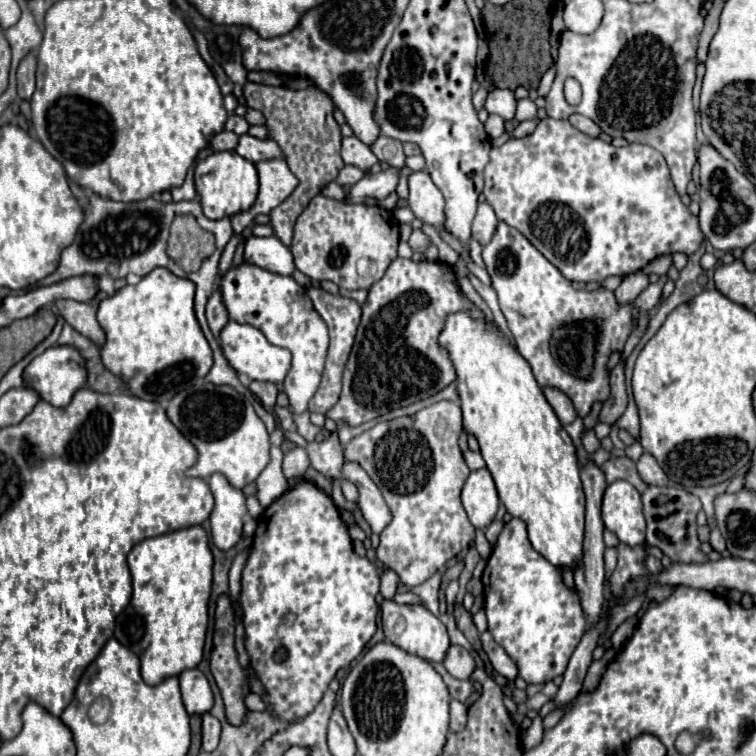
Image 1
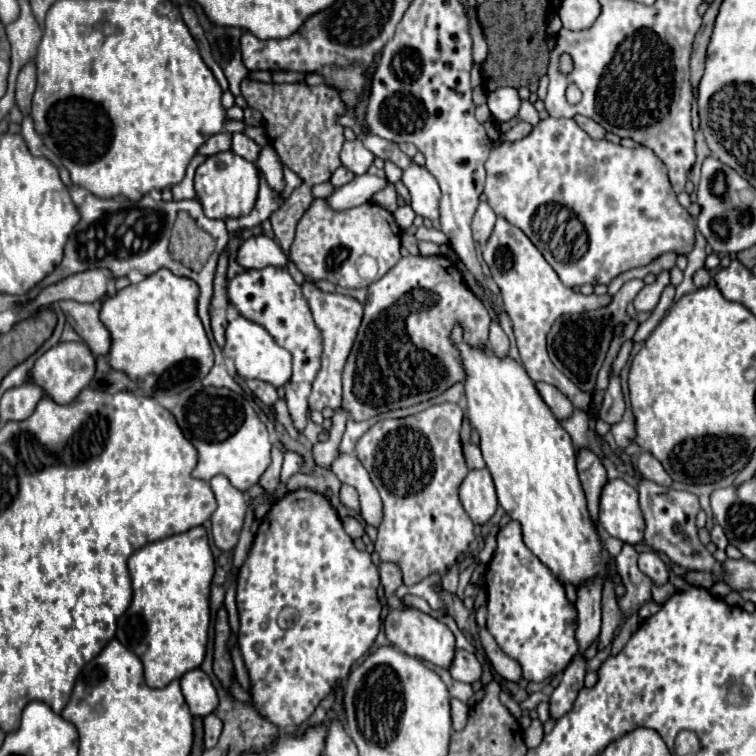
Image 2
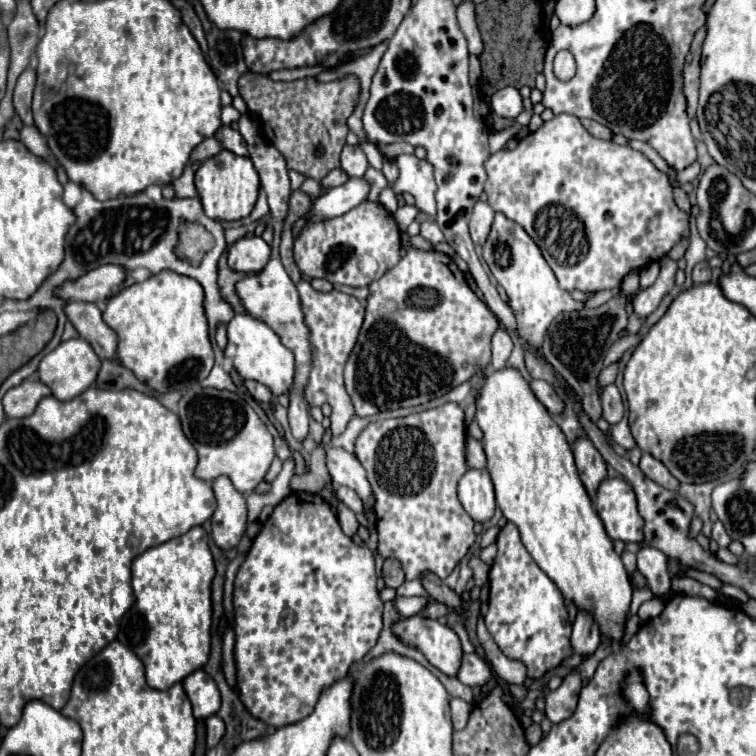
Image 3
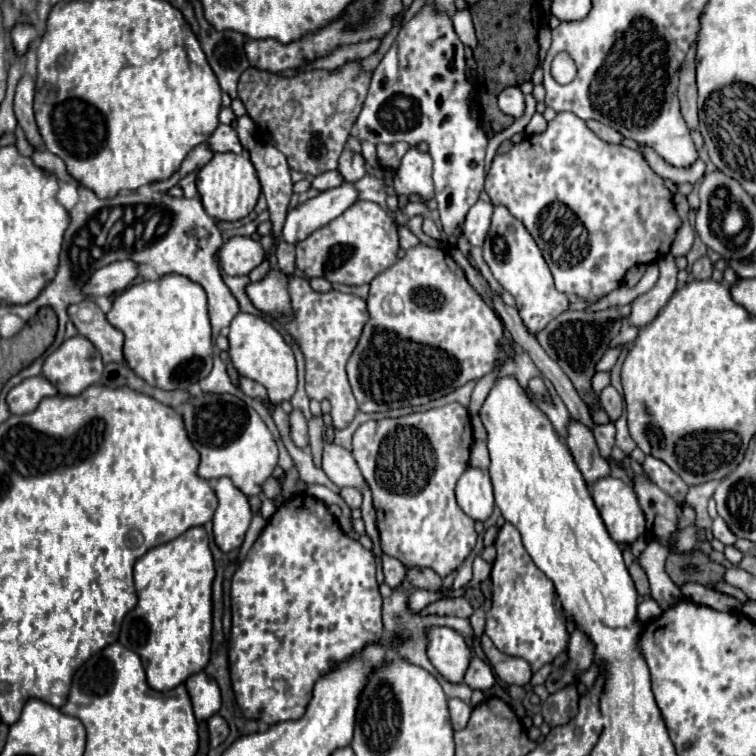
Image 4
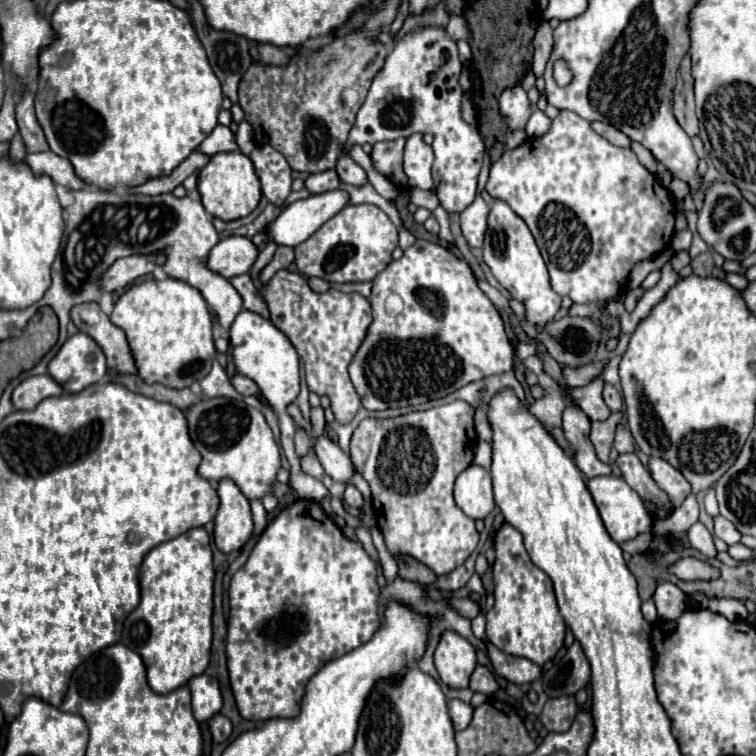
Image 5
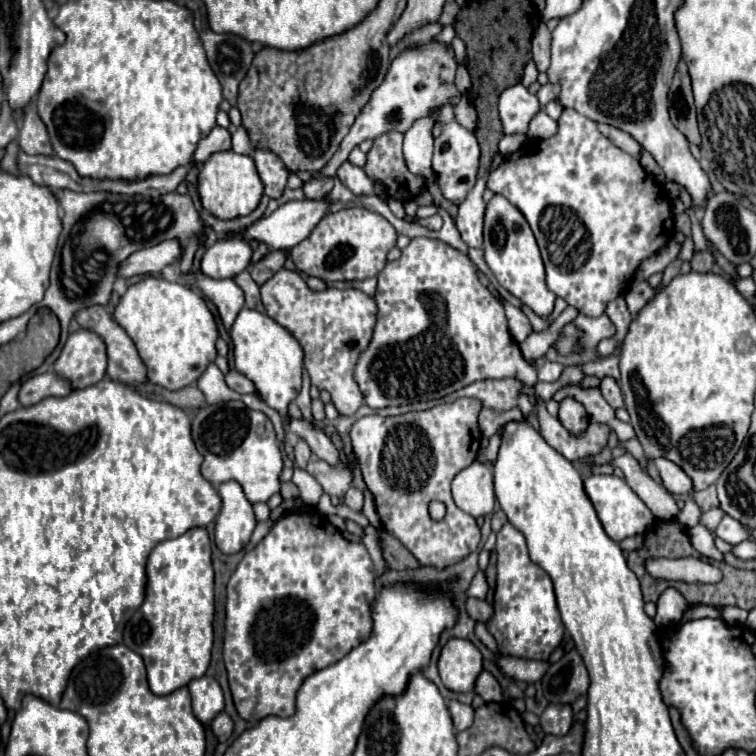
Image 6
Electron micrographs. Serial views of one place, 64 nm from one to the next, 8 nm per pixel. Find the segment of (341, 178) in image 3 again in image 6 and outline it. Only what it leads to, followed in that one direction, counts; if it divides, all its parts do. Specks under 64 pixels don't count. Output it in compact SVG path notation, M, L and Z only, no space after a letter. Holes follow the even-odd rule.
M322 176L322 178L310 178L308 182L304 182L304 194L310 200L320 200L324 198L334 186L334 178L332 176Z

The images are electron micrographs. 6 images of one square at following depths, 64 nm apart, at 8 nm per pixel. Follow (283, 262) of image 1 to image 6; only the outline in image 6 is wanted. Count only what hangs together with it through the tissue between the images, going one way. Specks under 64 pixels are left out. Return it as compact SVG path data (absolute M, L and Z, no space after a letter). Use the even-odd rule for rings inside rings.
M226 238L212 244L204 256L200 270L210 278L234 278L244 272L252 260L252 246L244 238Z

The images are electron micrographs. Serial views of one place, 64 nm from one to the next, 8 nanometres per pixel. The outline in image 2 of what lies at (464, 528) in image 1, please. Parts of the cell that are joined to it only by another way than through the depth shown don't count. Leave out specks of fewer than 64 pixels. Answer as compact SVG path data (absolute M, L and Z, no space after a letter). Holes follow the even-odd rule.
M434 404L414 416L380 420L356 442L356 456L368 470L384 502L384 520L378 528L378 540L374 548L382 562L394 562L400 568L406 586L418 584L434 572L446 574L456 558L466 552L474 540L474 524L458 500L458 488L468 474L460 444L462 418L464 412L458 404Z

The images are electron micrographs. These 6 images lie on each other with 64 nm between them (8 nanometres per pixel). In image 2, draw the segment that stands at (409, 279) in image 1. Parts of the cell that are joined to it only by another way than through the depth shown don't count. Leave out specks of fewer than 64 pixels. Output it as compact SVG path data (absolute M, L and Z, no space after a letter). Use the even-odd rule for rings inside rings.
M406 256L400 258L378 282L368 286L368 298L364 304L364 318L358 330L356 342L344 366L344 394L342 408L352 420L362 422L394 408L408 408L418 402L426 402L452 384L464 380L460 354L450 342L450 332L456 322L464 326L464 338L472 346L488 344L490 314L480 298L472 294L462 282L462 276L454 264L448 266L446 256Z

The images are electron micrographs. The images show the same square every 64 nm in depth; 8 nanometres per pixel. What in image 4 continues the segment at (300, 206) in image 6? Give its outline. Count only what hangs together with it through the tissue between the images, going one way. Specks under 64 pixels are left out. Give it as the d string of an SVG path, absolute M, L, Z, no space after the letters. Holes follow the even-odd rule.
M344 182L338 188L330 188L320 192L316 198L292 208L284 222L282 240L290 244L298 244L310 232L326 226L330 220L346 212L358 200L356 184Z

